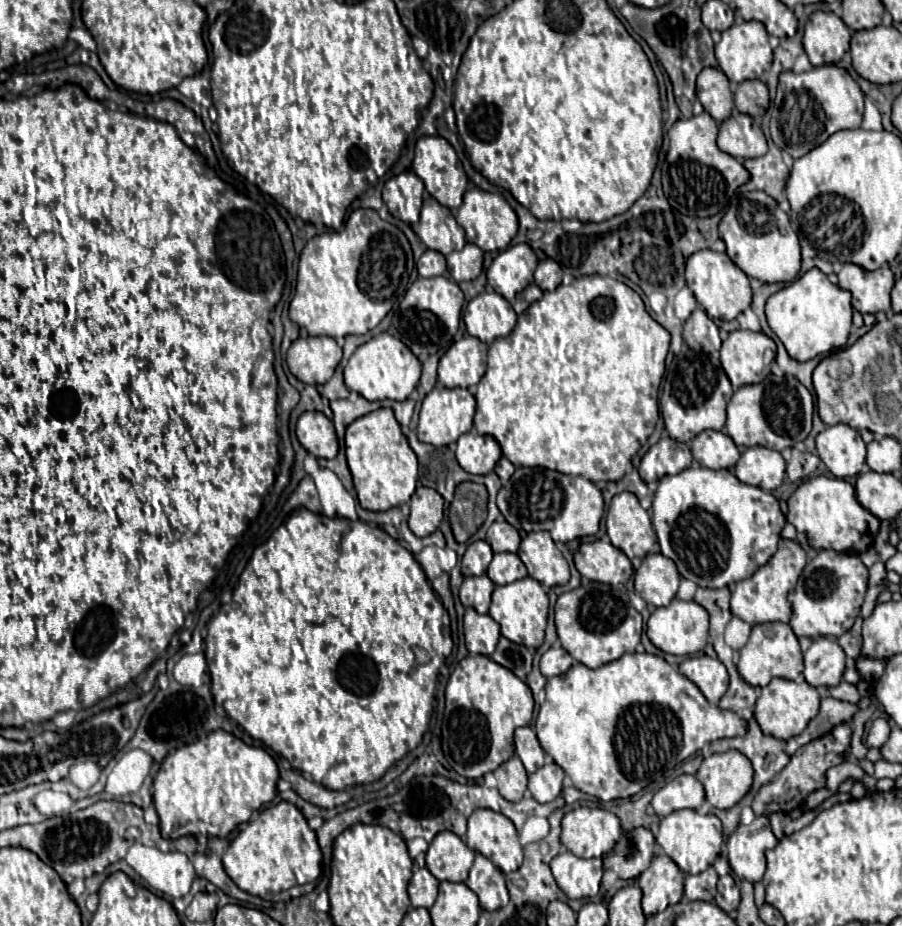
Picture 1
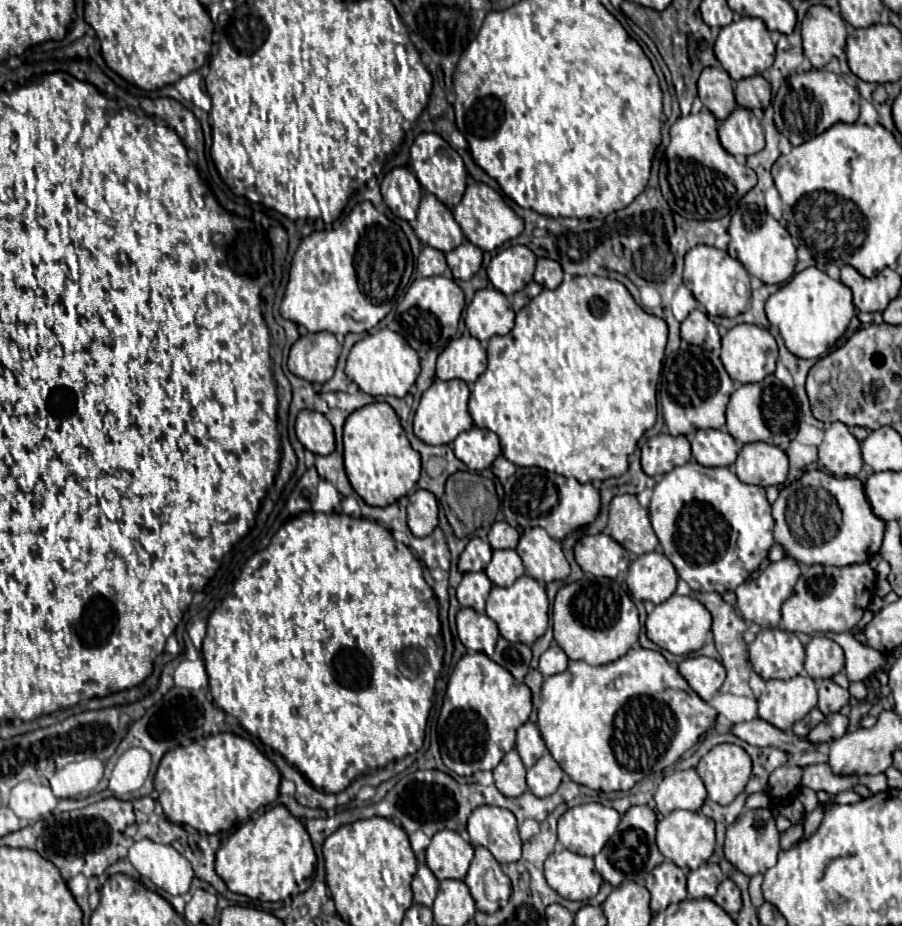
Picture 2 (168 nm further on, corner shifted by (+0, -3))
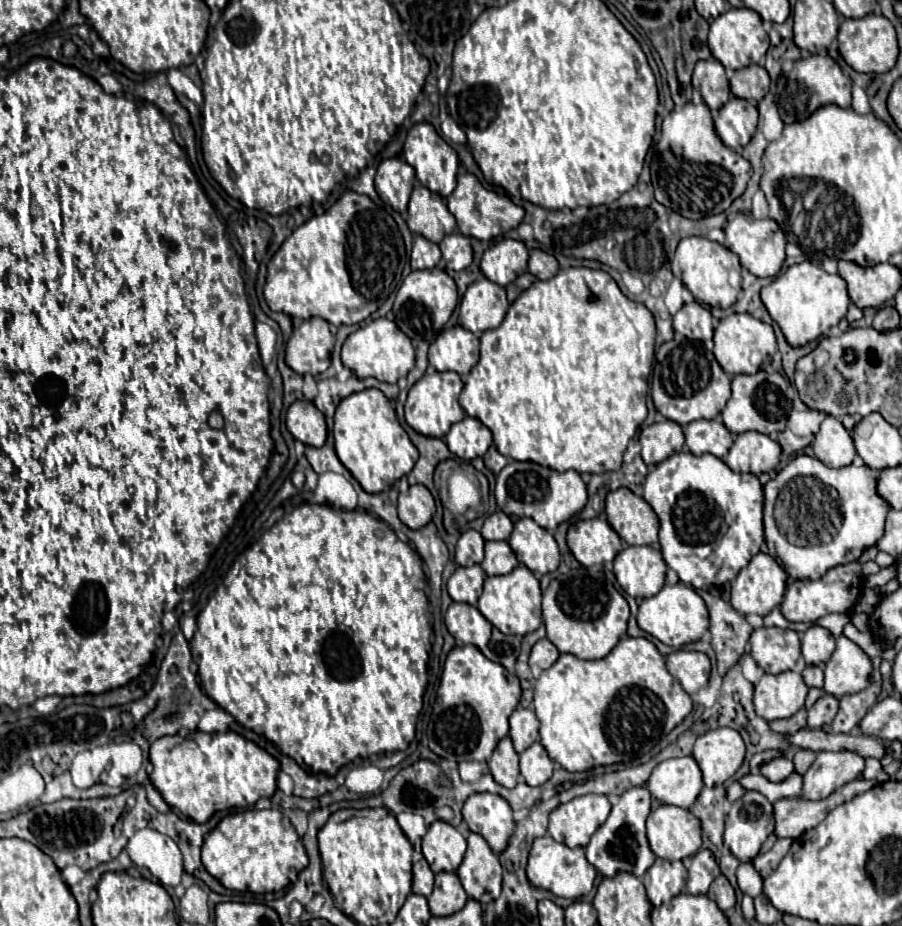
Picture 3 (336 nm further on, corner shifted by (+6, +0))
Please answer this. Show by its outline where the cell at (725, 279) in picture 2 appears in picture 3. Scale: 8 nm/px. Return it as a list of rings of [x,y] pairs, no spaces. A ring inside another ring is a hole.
[[[691,236],[681,240],[675,252],[675,258],[671,262],[673,274],[689,288],[689,292],[699,304],[705,304],[711,308],[723,308],[723,310],[733,306],[735,300],[741,298],[741,294],[744,296],[740,268],[742,266],[739,258],[731,250],[701,236]]]

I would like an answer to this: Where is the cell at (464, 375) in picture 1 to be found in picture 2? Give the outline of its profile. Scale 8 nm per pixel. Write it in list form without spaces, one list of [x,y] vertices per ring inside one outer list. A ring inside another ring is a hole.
[[[471,335],[449,341],[449,345],[437,357],[437,377],[443,381],[463,379],[465,383],[477,381],[485,371],[487,355],[481,341]]]

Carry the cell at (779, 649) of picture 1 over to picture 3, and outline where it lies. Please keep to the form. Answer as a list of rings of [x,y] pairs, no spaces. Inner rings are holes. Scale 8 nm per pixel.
[[[757,628],[749,638],[749,654],[767,674],[781,674],[795,670],[801,658],[799,634],[783,628]]]

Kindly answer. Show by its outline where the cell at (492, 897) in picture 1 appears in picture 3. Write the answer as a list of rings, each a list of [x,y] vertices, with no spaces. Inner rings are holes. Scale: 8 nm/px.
[[[469,834],[467,852],[457,870],[469,900],[489,904],[501,894],[501,864],[479,834]]]

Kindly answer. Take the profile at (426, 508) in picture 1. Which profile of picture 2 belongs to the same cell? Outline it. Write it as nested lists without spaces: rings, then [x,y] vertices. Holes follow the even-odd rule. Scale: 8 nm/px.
[[[417,489],[409,495],[407,505],[407,525],[415,537],[427,537],[437,527],[439,505],[433,493]]]

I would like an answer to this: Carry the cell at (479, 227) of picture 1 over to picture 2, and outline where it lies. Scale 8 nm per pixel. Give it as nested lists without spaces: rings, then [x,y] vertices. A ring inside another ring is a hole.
[[[485,183],[469,185],[461,203],[453,209],[453,215],[465,237],[483,251],[495,251],[523,231],[523,219],[517,217],[515,211],[503,201],[503,197]]]

